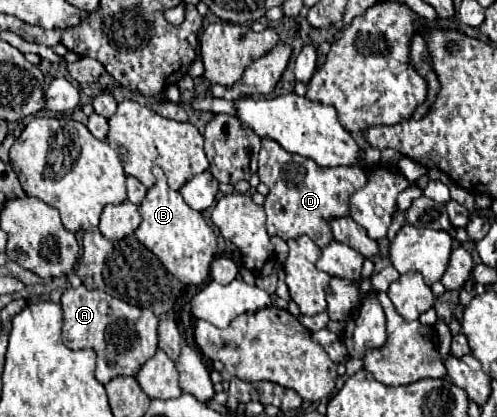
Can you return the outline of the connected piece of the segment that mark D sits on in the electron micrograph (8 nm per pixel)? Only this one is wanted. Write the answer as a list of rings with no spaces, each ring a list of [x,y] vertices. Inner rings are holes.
[[[261,139],[257,175],[269,187],[263,205],[267,213],[267,233],[283,241],[309,235],[321,249],[335,241],[331,221],[349,217],[351,195],[367,183],[367,171],[361,167],[319,167],[309,157],[287,153],[271,139]]]

